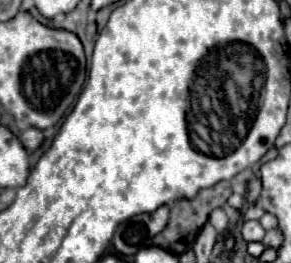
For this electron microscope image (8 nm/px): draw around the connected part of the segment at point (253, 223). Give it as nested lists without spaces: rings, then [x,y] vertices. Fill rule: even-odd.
[[[249,220],[249,222],[243,222],[241,234],[243,234],[245,242],[253,242],[253,240],[263,240],[265,230],[263,230],[263,226],[257,220]]]

